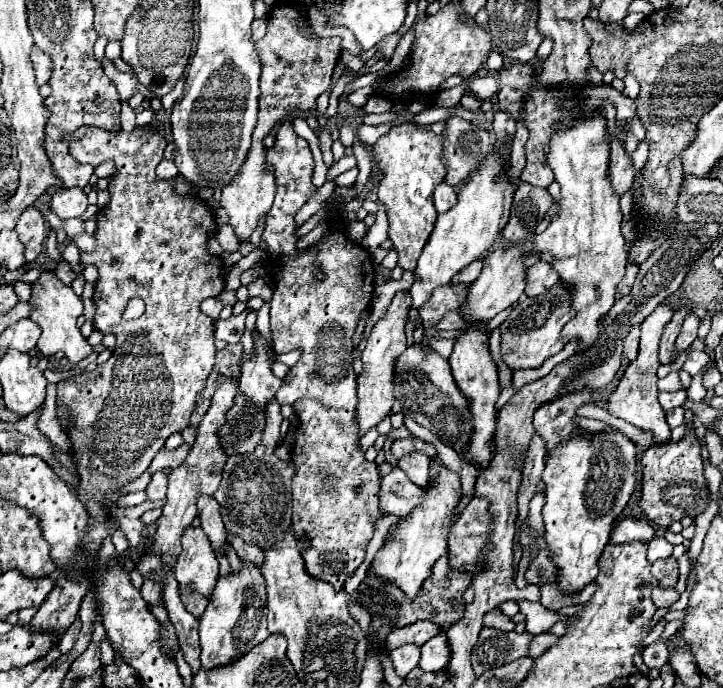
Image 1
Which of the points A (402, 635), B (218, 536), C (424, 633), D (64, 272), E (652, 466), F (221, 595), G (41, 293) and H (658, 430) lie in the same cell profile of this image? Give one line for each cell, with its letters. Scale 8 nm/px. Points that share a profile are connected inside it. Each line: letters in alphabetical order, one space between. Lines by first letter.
A C
B
D
E
F
G
H

